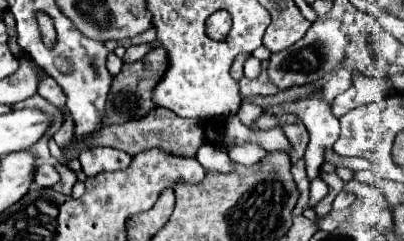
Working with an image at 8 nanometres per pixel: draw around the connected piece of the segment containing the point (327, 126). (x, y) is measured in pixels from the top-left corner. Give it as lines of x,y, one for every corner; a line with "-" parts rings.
319,91
309,95
307,99
285,103
281,107
271,107
267,113
297,113
305,123
311,141
304,154
306,172
310,181
313,181
320,172
323,164
323,151
337,141
339,135
339,119
331,113
331,107
319,101

